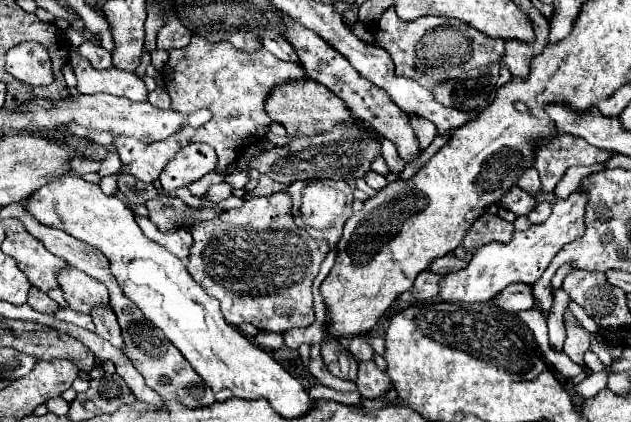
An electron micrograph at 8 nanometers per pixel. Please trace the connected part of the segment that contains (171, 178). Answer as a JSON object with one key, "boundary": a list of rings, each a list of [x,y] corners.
{"boundary":[[[187,144],[169,164],[167,172],[161,174],[161,186],[165,192],[185,188],[197,182],[207,172],[213,172],[217,164],[217,154],[207,144]]]}

